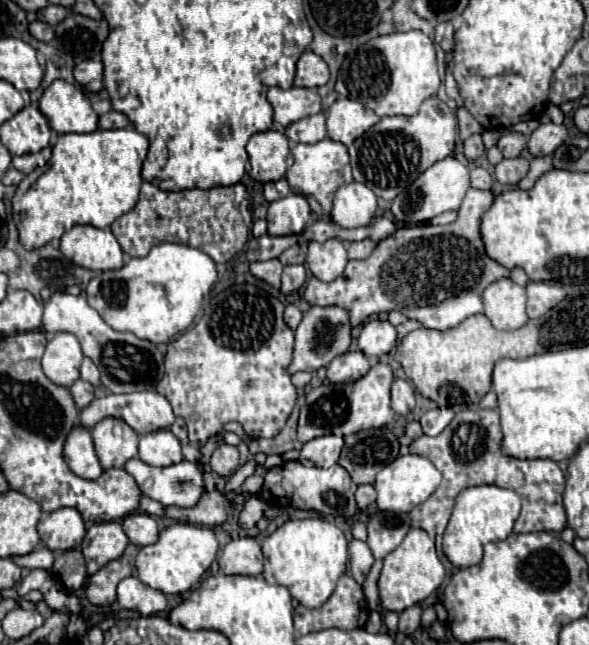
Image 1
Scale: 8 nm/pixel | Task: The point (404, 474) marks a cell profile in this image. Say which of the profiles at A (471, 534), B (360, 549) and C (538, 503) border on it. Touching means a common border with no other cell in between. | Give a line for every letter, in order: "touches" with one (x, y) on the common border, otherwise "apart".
A: apart
B: apart
C: touches (436, 468)

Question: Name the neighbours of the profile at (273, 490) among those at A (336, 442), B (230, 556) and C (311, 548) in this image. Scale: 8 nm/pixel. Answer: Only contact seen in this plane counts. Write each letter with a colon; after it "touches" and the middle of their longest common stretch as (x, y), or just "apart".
A: touches (317, 465)
B: apart
C: touches (321, 516)

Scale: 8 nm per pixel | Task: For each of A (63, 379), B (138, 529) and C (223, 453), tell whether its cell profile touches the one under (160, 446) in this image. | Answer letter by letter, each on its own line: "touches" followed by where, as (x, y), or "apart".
A: apart
B: apart
C: apart

